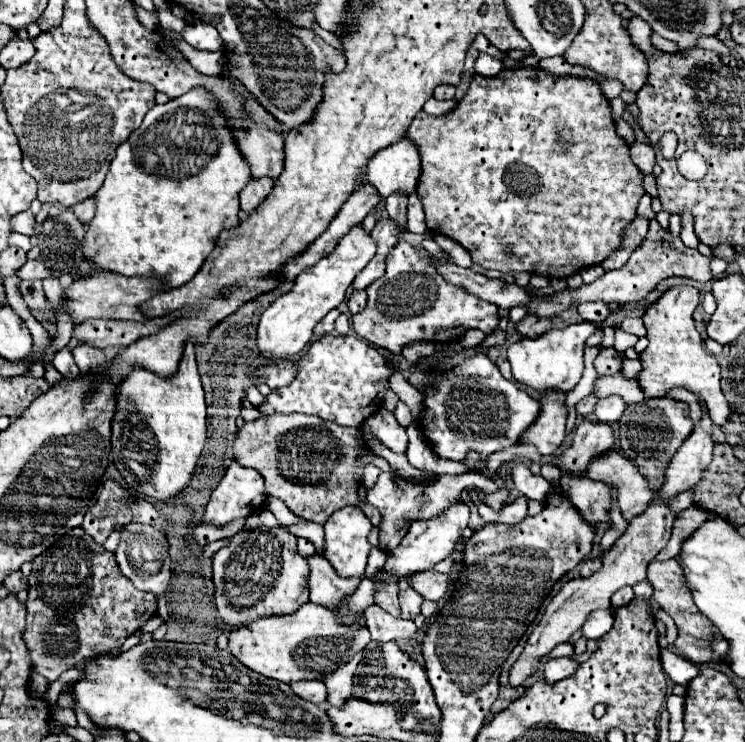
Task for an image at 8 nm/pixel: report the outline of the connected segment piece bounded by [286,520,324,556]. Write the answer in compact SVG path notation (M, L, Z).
M304 520L304 526L296 524L287 526L286 528L289 532L292 532L292 534L296 534L296 536L308 538L308 540L314 544L314 548L316 548L316 554L318 554L318 556L324 556L324 552L322 552L322 526Z

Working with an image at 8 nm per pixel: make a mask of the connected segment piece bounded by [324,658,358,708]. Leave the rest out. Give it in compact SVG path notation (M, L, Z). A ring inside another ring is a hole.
M358 658L350 660L348 664L344 664L342 668L338 668L336 672L332 672L330 676L324 678L324 684L328 688L328 704L342 708L346 704L348 698L352 698L352 684L354 684L354 670L358 666Z

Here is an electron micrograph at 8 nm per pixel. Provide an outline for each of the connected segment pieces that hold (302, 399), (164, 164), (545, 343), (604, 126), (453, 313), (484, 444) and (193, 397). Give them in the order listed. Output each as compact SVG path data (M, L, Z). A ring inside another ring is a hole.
M322 336L312 342L308 352L304 352L298 366L300 372L290 386L270 392L266 400L256 406L262 414L302 412L338 422L340 426L358 428L382 406L382 396L388 390L388 378L392 374L384 356L356 336Z
M194 88L188 94L170 100L168 104L156 104L144 118L142 126L136 128L130 138L126 142L122 142L116 150L116 158L110 164L110 170L104 178L102 188L96 194L96 216L92 218L86 234L84 234L84 258L94 262L98 268L106 270L106 272L116 272L116 274L124 274L124 276L136 276L136 274L146 274L152 276L156 280L160 280L164 284L164 290L168 288L180 288L184 286L190 278L194 278L194 274L200 270L200 266L204 264L206 256L212 252L216 238L222 230L228 228L236 228L238 226L238 192L246 186L246 182L250 180L250 166L248 162L240 156L234 138L230 136L230 128L226 128L226 116L218 110L218 104L214 104L214 98L210 96L210 92L206 92L204 88Z
M580 322L564 330L548 330L536 340L518 340L508 348L508 360L512 364L512 376L516 382L522 382L534 390L548 392L570 392L578 384L584 370L584 340L594 334L596 324Z
M504 68L494 78L474 76L466 96L458 102L458 106L452 112L444 116L430 116L424 110L418 112L412 126L408 128L406 138L410 138L418 146L418 152L422 158L422 174L420 174L420 182L416 190L418 190L418 198L424 204L428 230L456 240L470 252L474 264L482 268L498 270L502 274L530 272L530 274L540 274L546 278L566 278L580 272L584 266L600 264L606 256L610 256L610 252L618 250L618 244L622 242L622 232L626 224L634 220L636 206L640 198L644 196L644 188L642 188L644 176L640 174L636 164L630 160L628 144L616 134L610 104L606 96L602 94L600 84L592 78L556 76L556 74L544 72L542 68L514 68L514 70Z
M400 240L390 254L386 256L386 274L372 282L368 288L368 304L362 312L352 316L352 328L354 332L368 340L374 346L386 348L390 354L400 354L404 346L420 340L420 342L458 342L464 338L466 330L476 328L484 334L490 334L498 328L498 306L490 304L486 300L478 300L476 296L470 296L464 288L458 288L454 284L446 284L442 276L438 276L436 268L430 264L430 254L418 244L412 246L404 240ZM402 264L422 264L424 268L410 268L410 272L402 272Z
M480 352L462 360L442 380L436 380L428 392L424 392L424 414L416 424L424 442L436 456L460 462L468 456L468 452L478 452L480 464L486 466L492 452L518 444L538 414L540 404L502 378L498 366Z
M186 344L180 368L174 378L166 380L148 370L132 368L130 376L118 388L118 406L112 422L112 460L130 490L150 496L154 500L168 500L178 496L196 472L196 460L206 444L206 404L200 374L194 360L194 344Z

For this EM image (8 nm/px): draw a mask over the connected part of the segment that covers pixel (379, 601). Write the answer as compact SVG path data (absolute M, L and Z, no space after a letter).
M390 576L390 584L382 584L382 588L378 588L378 592L374 594L374 604L380 606L382 610L386 610L392 616L400 616L400 608L398 608L398 580L394 580L394 576Z

